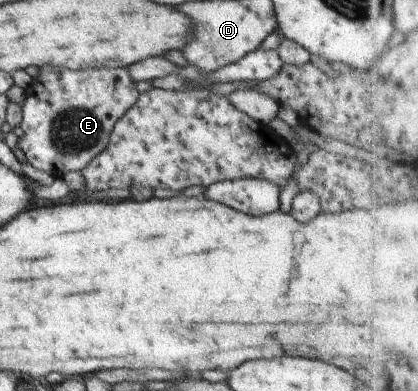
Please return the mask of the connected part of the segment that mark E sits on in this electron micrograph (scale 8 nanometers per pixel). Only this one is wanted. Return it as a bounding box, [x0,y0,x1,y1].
[17,66,137,179]

